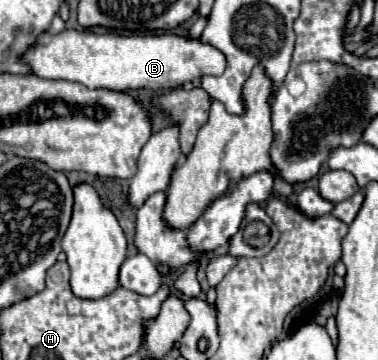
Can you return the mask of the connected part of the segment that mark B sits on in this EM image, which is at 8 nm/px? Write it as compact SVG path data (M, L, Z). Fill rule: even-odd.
M66 29L58 35L44 33L36 47L24 55L32 63L32 71L40 79L64 79L86 85L88 89L176 89L182 83L202 75L222 75L226 59L216 47L172 33L164 35L112 35L92 31Z

